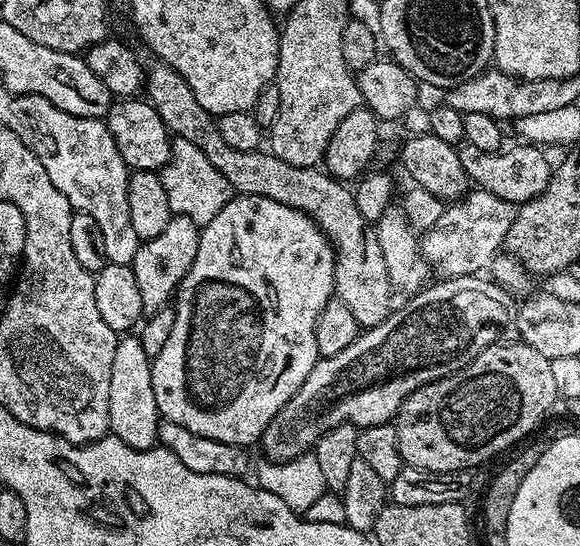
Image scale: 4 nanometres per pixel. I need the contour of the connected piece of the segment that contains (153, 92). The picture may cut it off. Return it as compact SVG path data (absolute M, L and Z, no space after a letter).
M152 62L152 65L147 65L146 99L154 106L154 110L158 110L162 122L173 137L194 142L194 146L198 146L198 150L202 150L202 154L210 158L214 170L218 170L218 174L226 178L233 193L274 198L274 202L282 202L282 206L300 209L319 224L336 253L335 299L341 300L350 314L354 314L361 329L378 326L392 313L394 289L390 274L386 274L386 257L382 254L382 246L378 246L375 227L370 226L369 221L362 218L362 214L358 214L354 191L347 183L328 175L320 166L290 166L290 162L282 162L282 158L272 155L268 150L243 152L234 150L234 146L226 146L222 134L218 134L217 117L198 106L194 90L190 90L186 78L182 78L182 74L178 74L178 70L168 64Z

